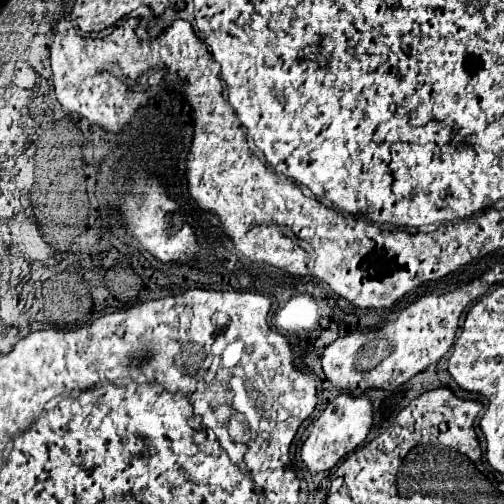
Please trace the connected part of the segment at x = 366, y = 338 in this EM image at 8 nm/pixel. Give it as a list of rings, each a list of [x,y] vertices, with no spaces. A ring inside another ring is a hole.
[[[496,268],[486,270],[466,286],[446,294],[424,294],[418,302],[410,304],[386,328],[374,332],[348,334],[334,340],[322,356],[322,370],[326,378],[348,394],[364,394],[368,388],[394,390],[414,374],[438,362],[454,344],[460,314],[468,304],[480,298],[490,286],[496,284]],[[392,346],[392,352],[390,352]]]

